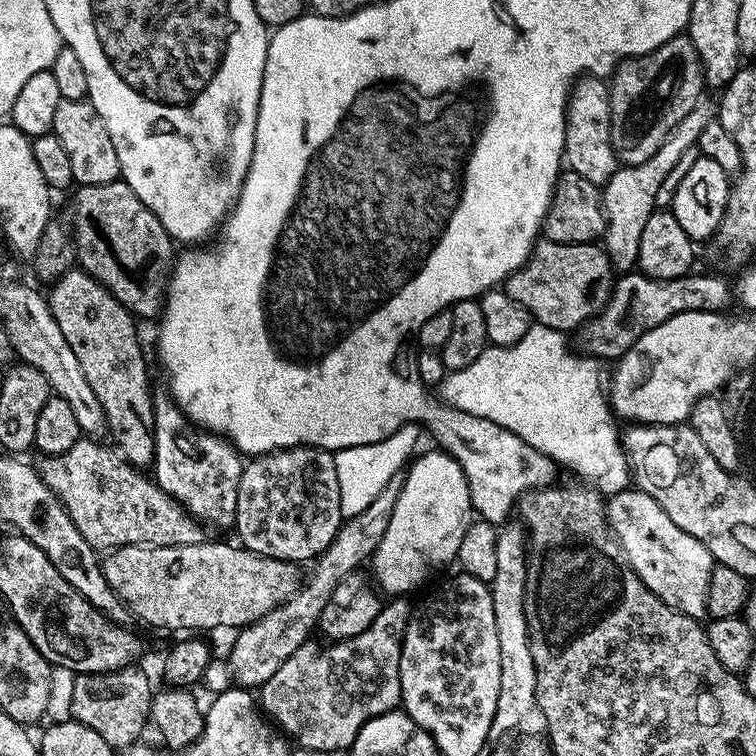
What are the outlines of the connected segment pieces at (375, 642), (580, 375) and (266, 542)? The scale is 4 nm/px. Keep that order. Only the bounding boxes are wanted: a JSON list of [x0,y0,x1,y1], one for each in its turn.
[[259,598,410,752],[438,323,612,460],[234,446,341,562]]

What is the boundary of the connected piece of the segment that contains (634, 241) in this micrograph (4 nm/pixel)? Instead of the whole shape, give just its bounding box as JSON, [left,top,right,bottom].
[602,98,717,273]

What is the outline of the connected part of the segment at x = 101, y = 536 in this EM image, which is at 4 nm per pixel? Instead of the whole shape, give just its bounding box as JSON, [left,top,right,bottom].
[42,438,205,550]

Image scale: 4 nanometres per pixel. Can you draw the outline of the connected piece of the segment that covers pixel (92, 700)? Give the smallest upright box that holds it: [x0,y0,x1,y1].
[71,666,154,750]

